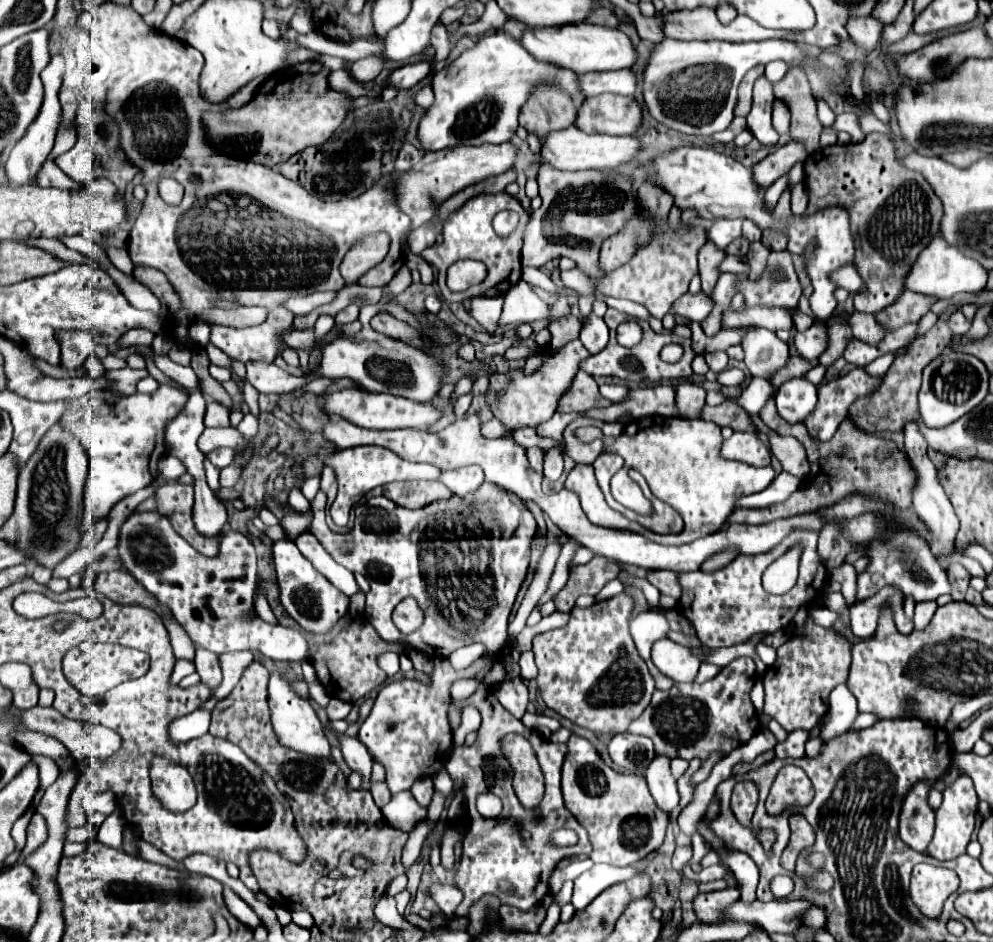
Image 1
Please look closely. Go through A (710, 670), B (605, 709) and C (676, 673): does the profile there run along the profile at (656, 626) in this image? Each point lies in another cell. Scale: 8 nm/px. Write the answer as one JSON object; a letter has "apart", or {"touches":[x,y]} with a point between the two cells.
{"A":"apart","B":{"touches":[633,641]},"C":{"touches":[653,644]}}

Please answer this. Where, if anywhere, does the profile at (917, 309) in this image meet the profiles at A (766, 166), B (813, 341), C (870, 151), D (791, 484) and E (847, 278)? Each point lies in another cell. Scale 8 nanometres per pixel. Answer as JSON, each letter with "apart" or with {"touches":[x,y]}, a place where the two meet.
{"A":"apart","B":"apart","C":{"touches":[892,303]},"D":"apart","E":"apart"}

